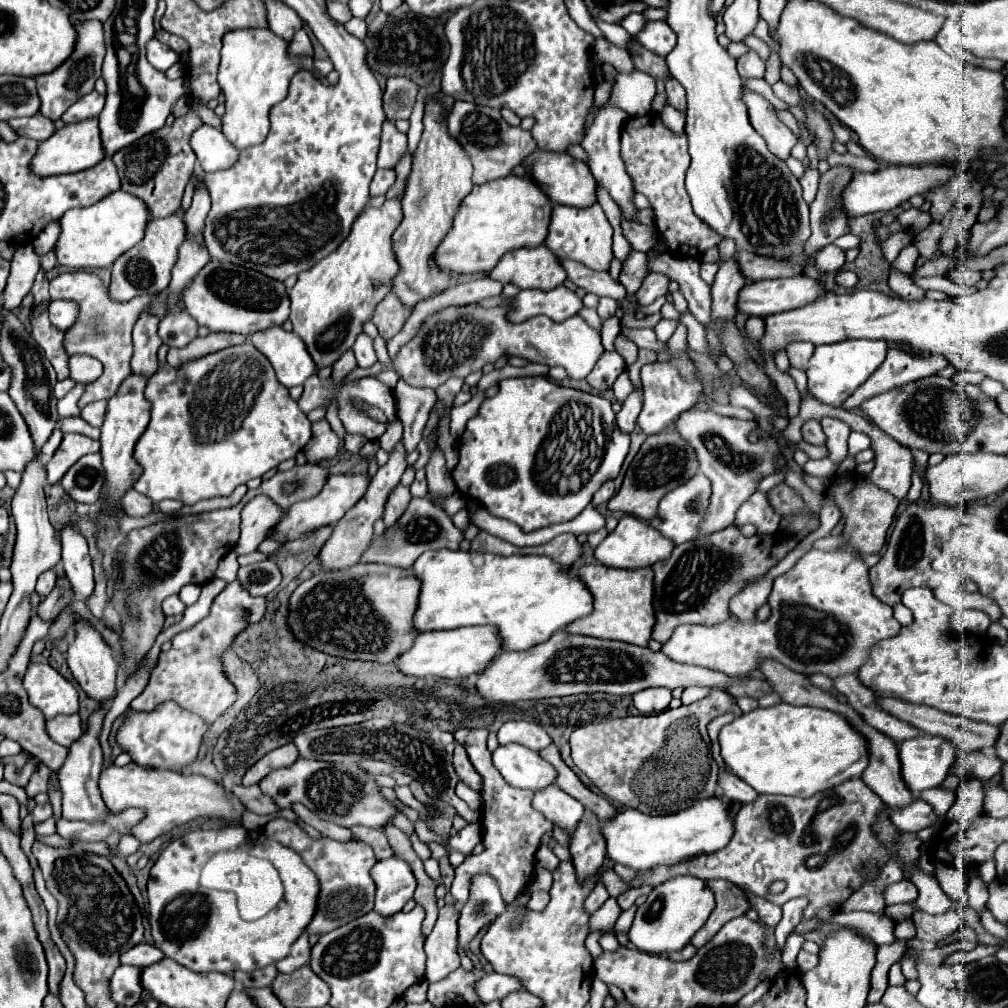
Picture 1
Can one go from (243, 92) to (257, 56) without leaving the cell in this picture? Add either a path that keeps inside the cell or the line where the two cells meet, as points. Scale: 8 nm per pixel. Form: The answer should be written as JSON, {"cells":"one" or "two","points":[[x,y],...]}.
{"cells":"one","points":[[241,80]]}

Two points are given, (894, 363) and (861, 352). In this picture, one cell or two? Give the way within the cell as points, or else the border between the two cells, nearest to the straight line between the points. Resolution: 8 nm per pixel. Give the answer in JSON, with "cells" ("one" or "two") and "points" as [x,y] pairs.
{"cells":"two","points":[[865,383],[865,380],[868,380],[869,376],[872,376],[873,372],[876,372],[877,368],[883,363],[883,360],[885,360],[889,346]]}

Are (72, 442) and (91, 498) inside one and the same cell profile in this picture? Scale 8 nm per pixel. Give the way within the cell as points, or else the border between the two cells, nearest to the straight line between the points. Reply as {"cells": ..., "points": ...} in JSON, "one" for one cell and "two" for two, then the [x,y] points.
{"cells":"two","points":[[60,483],[69,471],[69,468],[79,458],[82,458],[85,454],[100,453]]}

